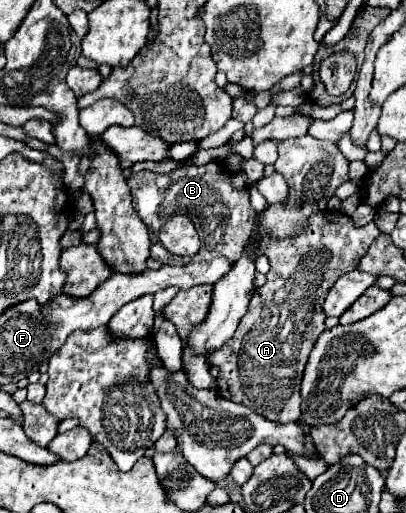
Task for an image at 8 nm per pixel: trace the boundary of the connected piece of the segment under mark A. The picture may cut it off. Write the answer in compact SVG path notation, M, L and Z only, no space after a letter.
M338 211L318 213L310 217L310 225L304 233L298 233L290 239L264 239L260 245L260 253L268 257L270 271L266 275L266 285L258 287L250 299L248 313L240 319L236 333L226 341L220 349L212 349L208 353L208 361L220 367L220 375L216 379L218 393L226 399L240 401L258 415L264 415L278 423L298 421L300 419L300 381L308 361L308 353L316 343L316 337L326 329L324 327L324 297L332 283L352 269L356 269L360 257L366 253L370 243L380 235L374 221L364 227L352 225L352 219Z

